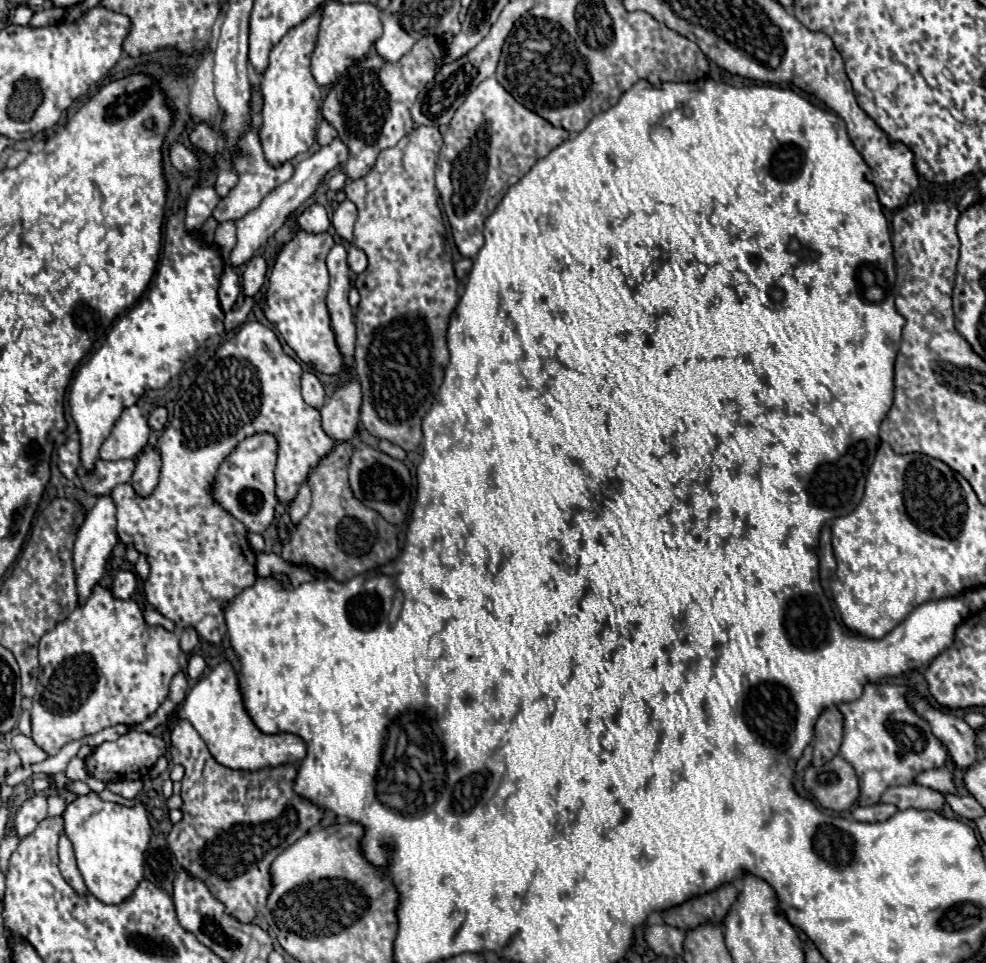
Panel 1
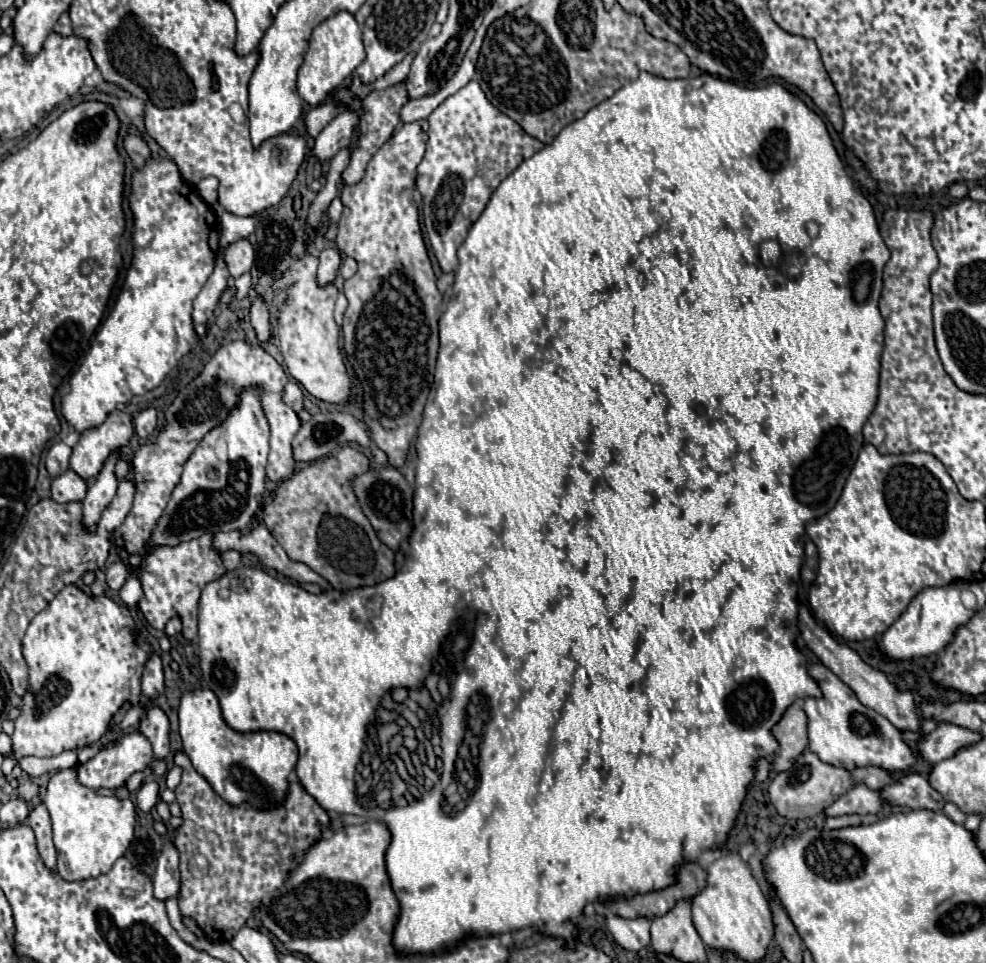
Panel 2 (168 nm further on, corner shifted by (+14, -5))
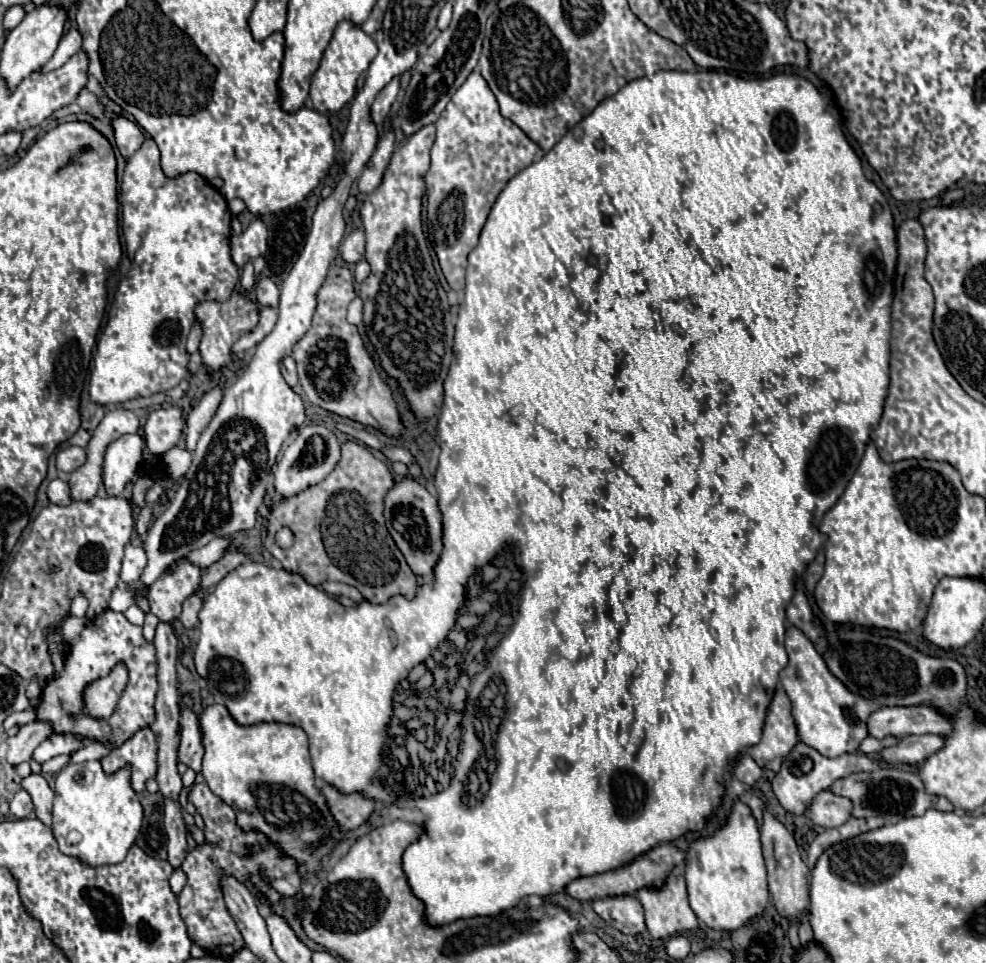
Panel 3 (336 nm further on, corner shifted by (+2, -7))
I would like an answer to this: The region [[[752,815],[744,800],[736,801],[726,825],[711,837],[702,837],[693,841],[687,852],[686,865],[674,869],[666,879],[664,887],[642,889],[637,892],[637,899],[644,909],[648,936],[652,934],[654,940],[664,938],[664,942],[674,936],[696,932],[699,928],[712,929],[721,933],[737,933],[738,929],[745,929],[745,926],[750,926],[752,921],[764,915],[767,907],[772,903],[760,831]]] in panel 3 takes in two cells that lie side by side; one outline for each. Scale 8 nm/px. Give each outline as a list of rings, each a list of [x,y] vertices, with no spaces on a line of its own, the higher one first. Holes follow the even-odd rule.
[[[744,800],[736,801],[726,825],[708,838],[693,841],[687,852],[685,880],[688,899],[702,928],[737,933],[764,915],[771,905],[760,831]]]
[[[683,867],[673,870],[672,874],[666,879],[664,887],[659,889],[642,889],[640,892],[637,892],[637,899],[641,902],[644,909],[648,936],[652,934],[654,940],[662,940],[664,938],[664,942],[672,939],[674,936],[693,933],[702,928],[698,917],[690,906],[685,869]]]

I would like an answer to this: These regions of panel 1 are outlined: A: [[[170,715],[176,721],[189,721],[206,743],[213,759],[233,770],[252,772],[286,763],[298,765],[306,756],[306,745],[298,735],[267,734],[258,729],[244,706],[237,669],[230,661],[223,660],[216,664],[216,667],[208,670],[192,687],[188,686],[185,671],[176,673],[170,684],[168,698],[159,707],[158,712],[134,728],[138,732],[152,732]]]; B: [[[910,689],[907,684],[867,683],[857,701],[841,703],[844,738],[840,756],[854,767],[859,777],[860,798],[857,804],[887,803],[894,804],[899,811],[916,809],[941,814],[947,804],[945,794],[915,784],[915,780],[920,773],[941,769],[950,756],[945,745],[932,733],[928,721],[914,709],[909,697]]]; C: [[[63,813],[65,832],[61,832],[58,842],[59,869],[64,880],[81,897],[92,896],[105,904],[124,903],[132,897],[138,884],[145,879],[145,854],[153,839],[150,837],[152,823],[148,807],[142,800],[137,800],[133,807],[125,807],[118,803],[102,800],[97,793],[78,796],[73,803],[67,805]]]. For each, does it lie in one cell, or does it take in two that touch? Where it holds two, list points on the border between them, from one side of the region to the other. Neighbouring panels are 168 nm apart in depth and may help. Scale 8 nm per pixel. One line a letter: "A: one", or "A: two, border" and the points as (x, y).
A: two, border (190, 687), (186, 691), (183, 701), (171, 715)
B: two, border (914, 784), (891, 786), (880, 797), (879, 802)
C: two, border (65, 832), (64, 834), (71, 842), (77, 868), (89, 893)

